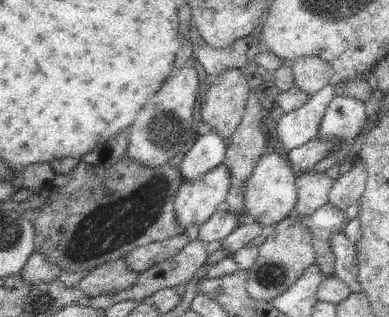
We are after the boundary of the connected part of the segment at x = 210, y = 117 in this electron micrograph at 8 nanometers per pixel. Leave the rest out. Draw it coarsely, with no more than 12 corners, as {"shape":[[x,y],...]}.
{"shape":[[249,77],[213,81],[202,121],[229,145],[245,113]]}

